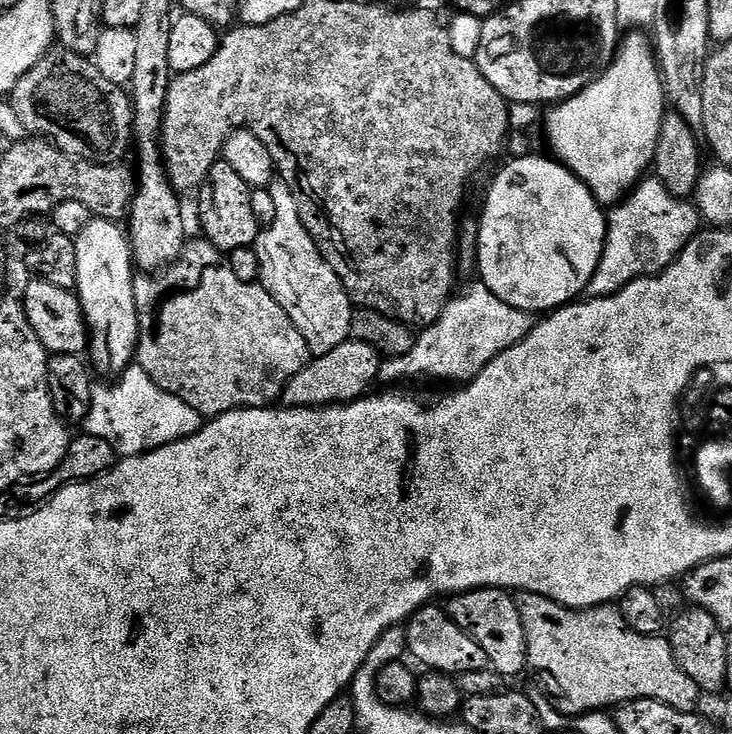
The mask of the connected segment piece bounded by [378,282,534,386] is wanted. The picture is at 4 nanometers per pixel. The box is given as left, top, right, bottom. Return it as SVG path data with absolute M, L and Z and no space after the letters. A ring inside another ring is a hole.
M475 282L464 293L453 295L448 305L442 310L442 314L433 324L428 325L417 335L410 354L401 356L389 356L380 365L379 383L384 386L392 386L395 380L404 380L407 376L433 376L436 380L456 380L452 382L467 382L472 380L482 369L494 362L498 354L510 350L522 338L526 338L534 327L534 316L531 312L523 312L498 298L483 282Z

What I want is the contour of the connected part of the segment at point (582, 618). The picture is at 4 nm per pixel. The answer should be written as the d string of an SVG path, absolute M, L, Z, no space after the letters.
M533 592L519 593L516 605L526 633L529 665L556 680L565 698L581 713L612 710L631 700L657 700L683 712L696 712L699 709L701 690L681 670L671 643L663 635L643 636L635 632L622 618L619 607L599 604L597 608L567 608Z

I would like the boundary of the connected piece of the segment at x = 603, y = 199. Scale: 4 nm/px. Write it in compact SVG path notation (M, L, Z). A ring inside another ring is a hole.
M632 30L632 32L623 37L621 39L617 49L616 55L611 64L608 65L607 68L604 69L603 72L600 73L596 79L591 80L591 82L582 89L582 91L576 95L570 97L568 100L562 100L559 104L555 105L551 109L552 112L547 113L546 116L546 124L548 120L548 144L552 147L551 155L555 157L555 159L559 160L564 167L569 168L575 176L583 180L584 185L588 188L591 188L592 193L596 195L596 199L600 201L601 205L604 206L615 206L620 203L621 200L624 199L625 196L628 195L630 189L645 175L644 172L653 167L655 158L656 158L656 143L658 142L658 134L662 130L662 122L664 121L666 115L666 93L664 90L664 77L660 75L660 66L656 59L656 54L654 51L654 44L651 39L648 40L643 36L643 31L640 30Z

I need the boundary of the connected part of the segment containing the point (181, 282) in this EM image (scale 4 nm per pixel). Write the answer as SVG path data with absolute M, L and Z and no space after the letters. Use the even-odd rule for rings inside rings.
M203 239L200 240L194 241L193 244L191 241L190 247L181 254L175 266L169 267L159 274L140 274L133 279L134 302L140 323L140 343L136 346L138 367L146 370L146 374L150 374L150 378L154 378L154 382L158 386L162 386L162 390L182 398L182 402L186 402L186 406L194 406L194 410L198 410L200 415L205 418L215 418L221 416L223 412L233 412L235 408L267 408L275 405L283 397L284 387L290 382L290 378L294 378L294 374L298 374L298 370L305 368L309 362L310 353L306 338L302 338L302 334L296 329L294 322L290 322L286 310L282 310L282 306L278 306L278 302L274 302L272 295L260 287L259 283L240 282L229 265L224 262L208 264L204 268L206 244ZM191 276L193 284L188 288L188 279Z

